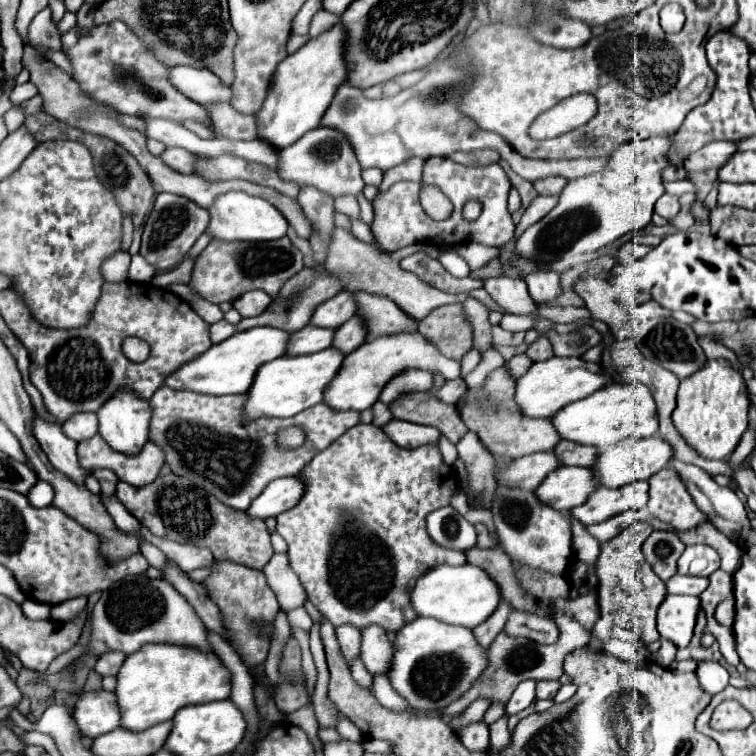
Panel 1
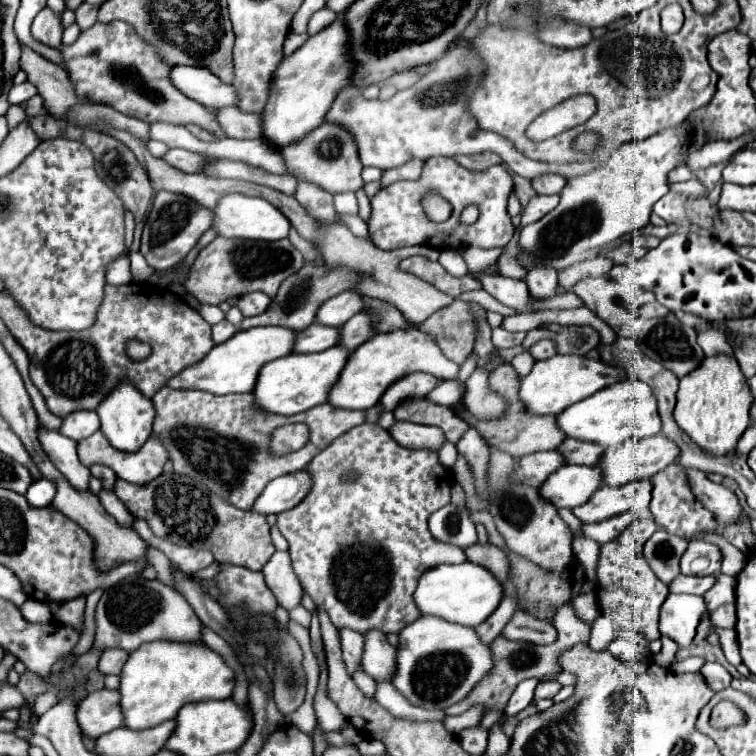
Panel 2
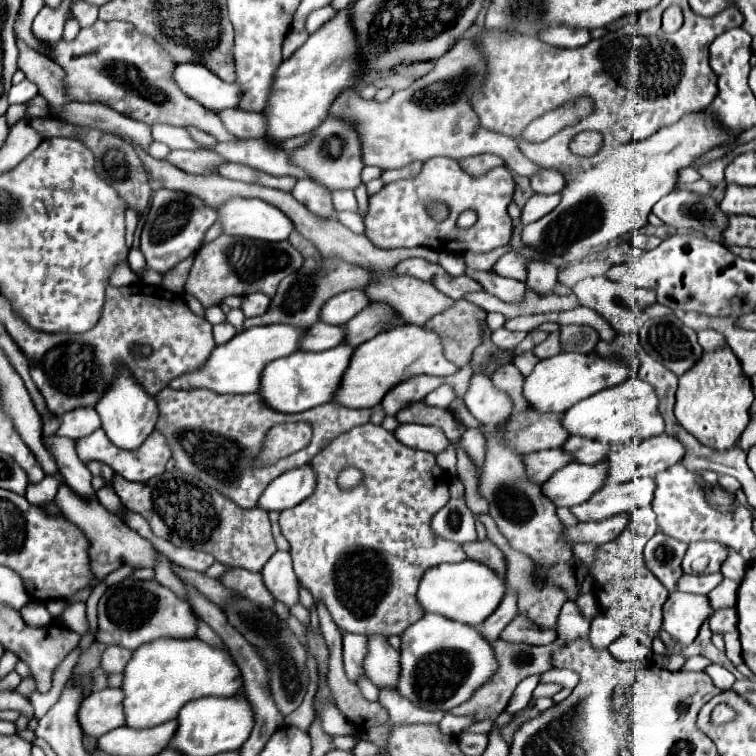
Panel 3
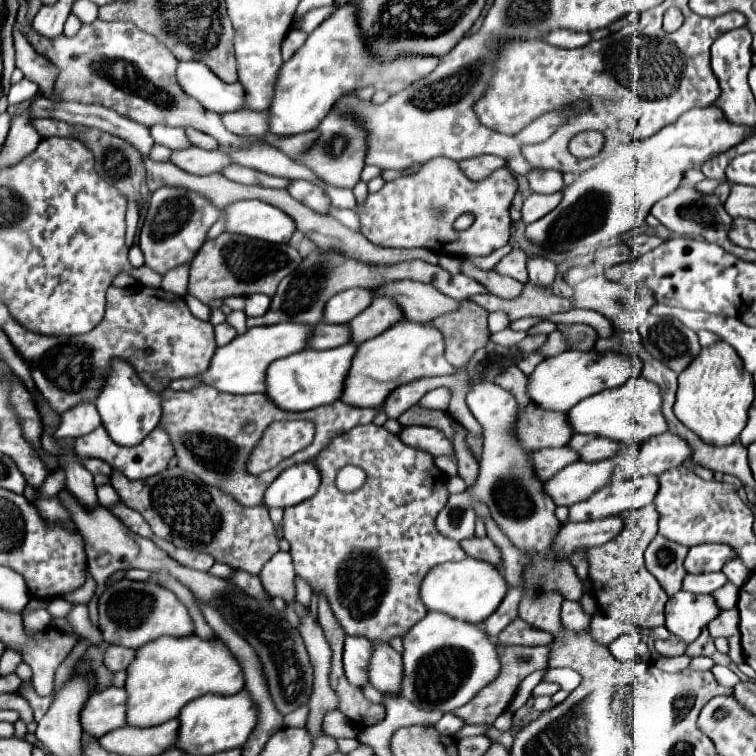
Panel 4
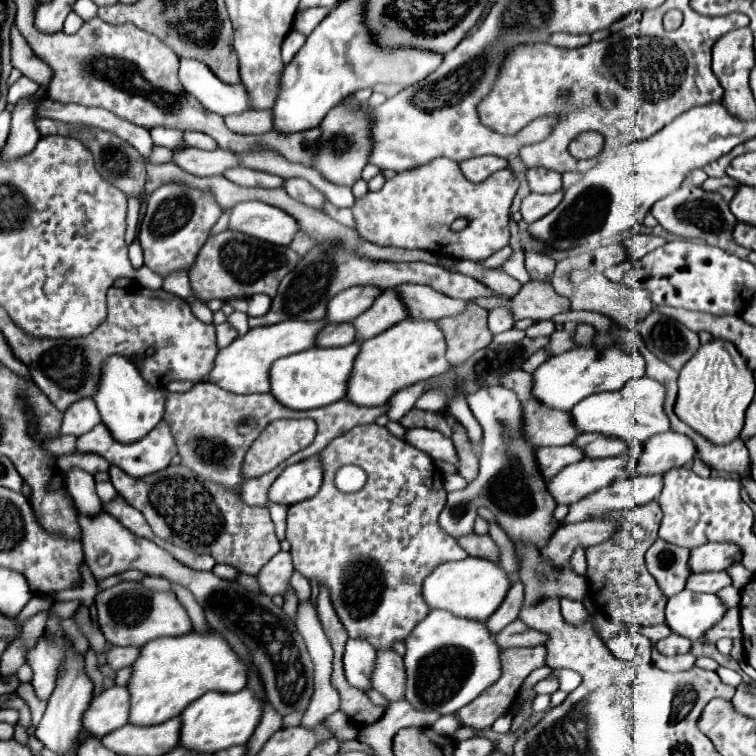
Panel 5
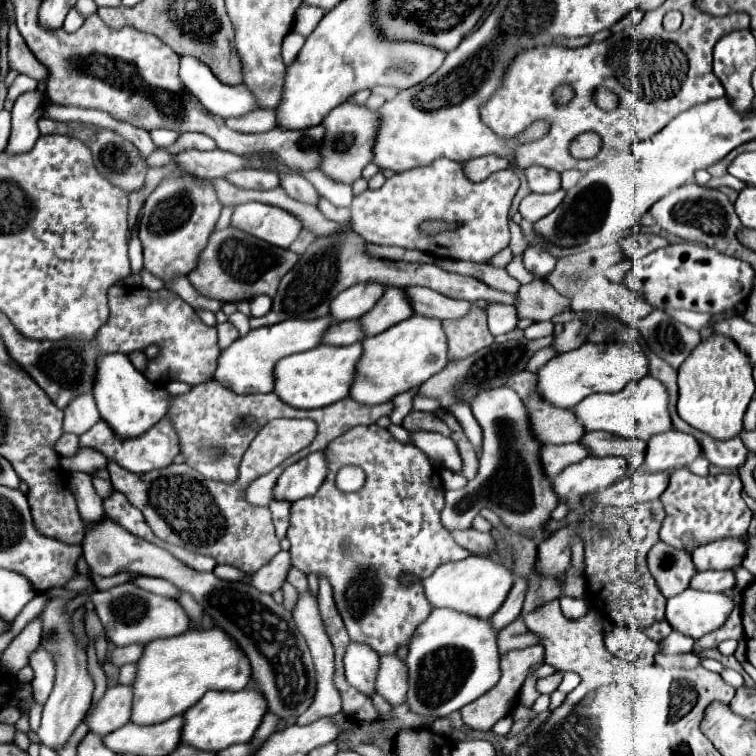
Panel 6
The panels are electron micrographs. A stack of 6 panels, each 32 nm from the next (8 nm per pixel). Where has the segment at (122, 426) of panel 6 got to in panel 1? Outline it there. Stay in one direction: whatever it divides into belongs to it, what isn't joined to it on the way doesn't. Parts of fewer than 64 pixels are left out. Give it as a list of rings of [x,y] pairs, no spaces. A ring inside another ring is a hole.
[[[120,388],[110,400],[106,400],[96,412],[100,420],[100,434],[104,440],[122,454],[136,454],[148,442],[148,424],[152,418],[152,410],[148,400],[142,400],[132,388]]]

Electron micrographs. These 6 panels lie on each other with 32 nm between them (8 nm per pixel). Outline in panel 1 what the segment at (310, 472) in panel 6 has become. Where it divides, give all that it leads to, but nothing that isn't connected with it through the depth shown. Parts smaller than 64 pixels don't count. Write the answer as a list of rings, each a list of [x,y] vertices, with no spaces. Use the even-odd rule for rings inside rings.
[[[300,474],[276,478],[266,486],[266,490],[252,502],[252,506],[246,512],[256,518],[278,516],[280,512],[286,512],[292,506],[296,506],[304,496],[304,490],[306,484],[304,478],[300,478]]]

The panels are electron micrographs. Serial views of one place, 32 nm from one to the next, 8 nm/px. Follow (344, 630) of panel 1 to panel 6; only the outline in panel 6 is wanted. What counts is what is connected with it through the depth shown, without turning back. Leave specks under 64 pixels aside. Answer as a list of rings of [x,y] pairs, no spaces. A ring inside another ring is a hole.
[[[350,642],[346,656],[344,656],[344,666],[346,666],[346,678],[348,682],[358,688],[364,696],[372,698],[376,694],[376,672],[380,668],[380,658],[372,648],[366,644],[356,644]]]

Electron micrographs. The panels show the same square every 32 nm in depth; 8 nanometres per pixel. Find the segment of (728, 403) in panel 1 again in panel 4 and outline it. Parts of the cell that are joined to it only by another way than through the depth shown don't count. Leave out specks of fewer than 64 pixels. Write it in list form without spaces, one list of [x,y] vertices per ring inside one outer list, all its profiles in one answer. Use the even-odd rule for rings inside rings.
[[[718,340],[716,344],[702,348],[700,356],[696,356],[696,360],[692,360],[692,364],[688,364],[684,372],[680,372],[674,414],[704,442],[724,446],[738,440],[742,428],[746,426],[748,408],[752,406],[752,402],[752,374],[744,368],[742,358],[736,354],[736,350],[724,340]]]

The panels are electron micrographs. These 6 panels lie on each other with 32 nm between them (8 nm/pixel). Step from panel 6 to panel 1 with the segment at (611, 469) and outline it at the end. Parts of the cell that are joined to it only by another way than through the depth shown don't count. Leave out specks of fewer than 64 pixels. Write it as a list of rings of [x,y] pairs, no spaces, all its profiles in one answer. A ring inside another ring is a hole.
[[[560,466],[546,476],[536,488],[540,502],[556,510],[572,510],[596,490],[596,474],[592,468]]]

